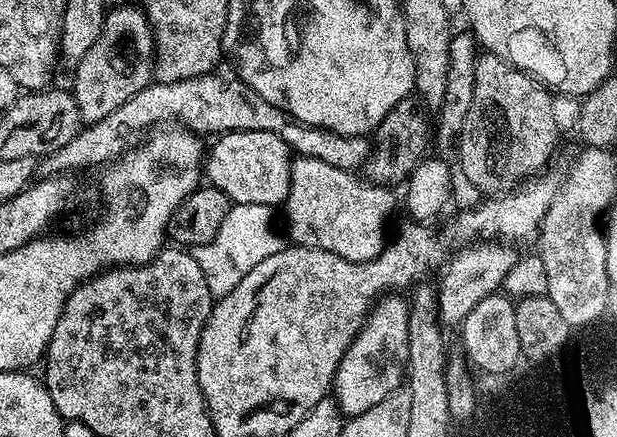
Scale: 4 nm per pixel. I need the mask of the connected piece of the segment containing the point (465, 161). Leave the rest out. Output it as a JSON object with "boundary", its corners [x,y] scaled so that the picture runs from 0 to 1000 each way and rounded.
{"boundary":[[[784,124],[773,135],[768,160],[768,233],[755,261],[755,288],[742,323],[746,384],[752,403],[778,444],[797,444],[802,430],[812,442],[828,439],[853,412],[880,396],[901,348],[908,320],[908,284],[901,277],[901,247],[895,240],[896,213],[865,174],[831,156],[814,133]]]}

